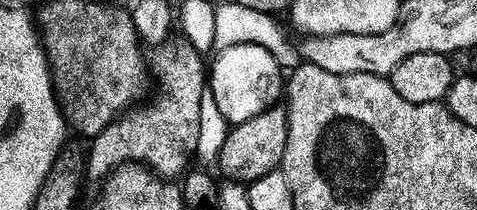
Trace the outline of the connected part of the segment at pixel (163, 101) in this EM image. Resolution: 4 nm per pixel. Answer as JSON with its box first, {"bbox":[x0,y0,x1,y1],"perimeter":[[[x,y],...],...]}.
{"bbox":[86,39,206,182],"perimeter":[[[177,39],[176,45],[165,42],[155,45],[150,52],[150,76],[156,79],[160,87],[160,93],[156,96],[153,104],[145,108],[136,108],[125,111],[109,122],[106,130],[99,132],[97,136],[91,137],[86,148],[86,176],[89,181],[102,182],[118,166],[123,164],[143,164],[145,168],[151,168],[161,178],[180,178],[189,171],[192,159],[196,151],[202,147],[199,138],[199,112],[202,110],[202,94],[206,89],[206,64],[205,57],[194,46],[190,46],[187,40]]]}

